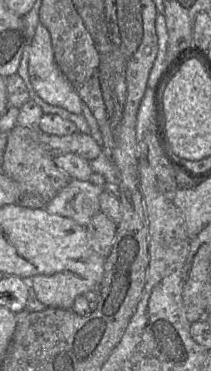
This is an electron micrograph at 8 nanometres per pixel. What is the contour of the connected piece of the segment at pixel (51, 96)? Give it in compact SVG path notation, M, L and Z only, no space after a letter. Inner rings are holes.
M40 22L30 43L29 77L38 96L51 105L82 114L83 101L56 61L51 35Z

